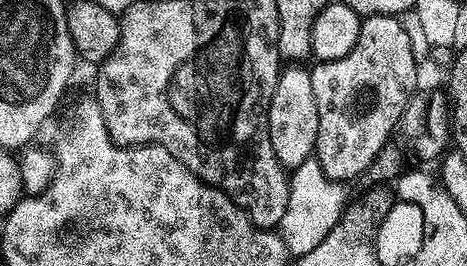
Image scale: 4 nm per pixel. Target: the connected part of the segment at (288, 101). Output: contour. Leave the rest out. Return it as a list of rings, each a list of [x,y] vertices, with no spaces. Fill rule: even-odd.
[[[289,63],[277,77],[275,91],[267,111],[267,127],[271,147],[286,170],[298,169],[308,157],[314,156],[319,135],[319,107],[315,107],[315,87],[311,87],[311,72],[304,64]]]

